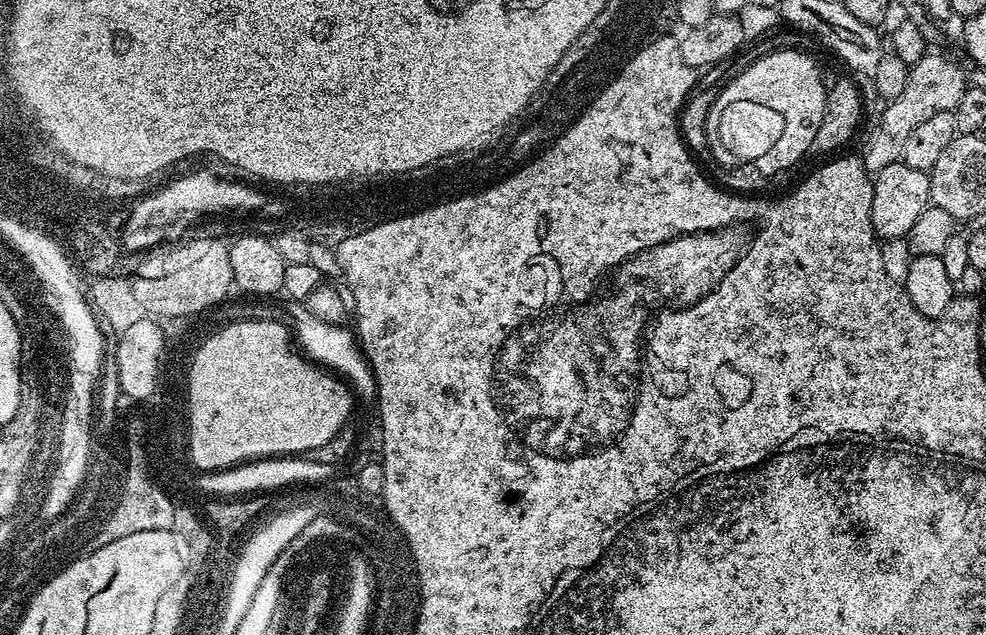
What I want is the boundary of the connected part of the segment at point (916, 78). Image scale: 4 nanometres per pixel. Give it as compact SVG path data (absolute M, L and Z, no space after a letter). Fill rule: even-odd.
M935 50L929 51L917 64L911 65L902 94L897 100L889 100L883 105L879 113L880 121L864 144L862 159L865 170L875 174L882 170L882 166L901 163L900 155L906 146L906 138L910 138L910 133L934 114L953 112L969 86L970 80L966 72L963 72L950 57L939 56Z

